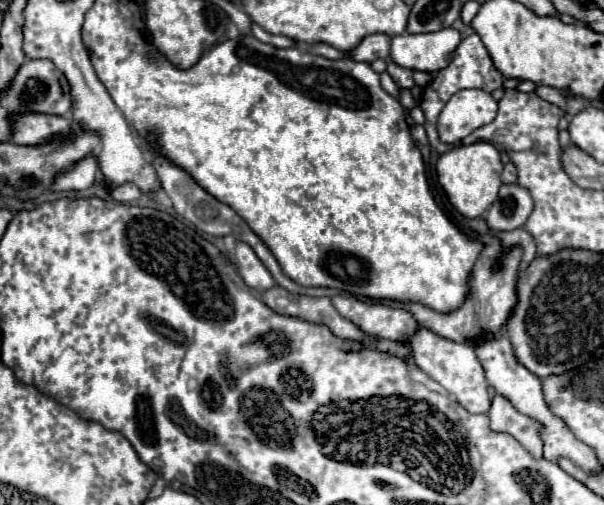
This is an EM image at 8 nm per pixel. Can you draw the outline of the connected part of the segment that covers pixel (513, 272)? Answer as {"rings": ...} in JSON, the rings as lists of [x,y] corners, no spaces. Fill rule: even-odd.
{"rings":[[[488,230],[486,234],[476,234],[476,238],[482,240],[486,244],[486,248],[478,256],[476,266],[472,270],[472,276],[470,276],[470,292],[472,294],[464,302],[462,308],[458,308],[450,314],[438,314],[422,304],[414,304],[414,302],[406,302],[406,304],[392,302],[388,306],[400,306],[402,310],[408,310],[412,314],[412,318],[416,318],[418,326],[424,326],[424,328],[432,330],[434,334],[440,334],[442,338],[448,338],[452,342],[476,344],[486,334],[500,338],[504,334],[504,328],[516,306],[516,278],[518,278],[518,266],[520,266],[524,250],[520,246],[512,246],[512,248],[502,246],[500,238],[492,230]]]}

